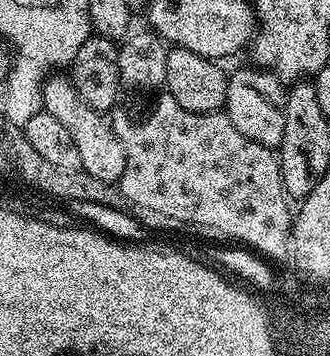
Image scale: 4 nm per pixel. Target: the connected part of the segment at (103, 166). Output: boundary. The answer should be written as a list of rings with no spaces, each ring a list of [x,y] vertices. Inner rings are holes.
[[[50,76],[46,80],[41,94],[43,95],[44,112],[55,115],[55,119],[60,119],[66,125],[67,132],[75,139],[75,144],[79,146],[79,159],[85,173],[95,175],[95,179],[120,182],[125,166],[125,152],[123,143],[119,143],[119,139],[115,135],[112,120],[106,114],[87,107],[87,103],[83,103],[83,99],[79,97],[79,91],[75,91],[68,76]]]

